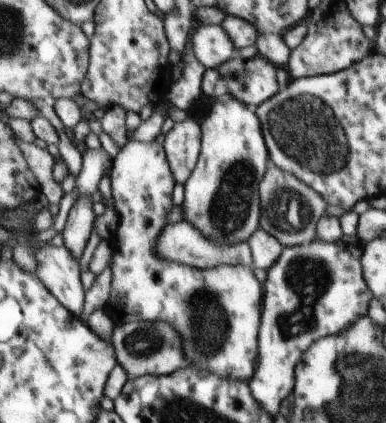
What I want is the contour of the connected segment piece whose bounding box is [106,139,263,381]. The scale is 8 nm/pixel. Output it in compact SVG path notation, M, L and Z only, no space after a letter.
M130 139L124 148L119 150L119 153L113 158L113 167L111 168L111 186L108 195L114 199L113 206L117 211L117 217L119 218L119 227L117 228L116 234L113 240L113 255L112 264L110 264L110 272L113 277L111 278L111 298L106 307L109 307L115 315L116 322L130 322L130 321L166 321L169 322L183 340L183 351L185 352L186 358L189 362L192 362L194 366L201 368L202 370L209 370L222 378L234 379L239 381L246 381L248 378L252 378L254 372L254 362L256 362L256 356L259 355L257 338L259 335L259 326L261 323L262 314L262 285L256 279L253 272L253 267L248 265L229 265L219 264L212 268L199 269L188 265L183 265L177 262L170 262L164 259L159 259L155 253L155 246L159 233L167 224L167 214L171 211L174 206L172 203L172 190L176 186L176 181L173 177L173 171L169 165L169 159L166 156L164 147L159 145L155 140L151 142L136 141Z

